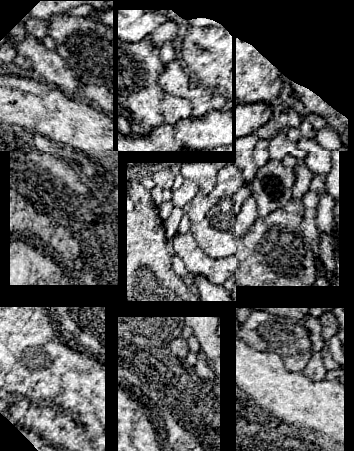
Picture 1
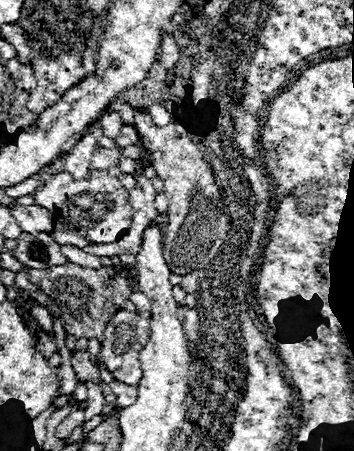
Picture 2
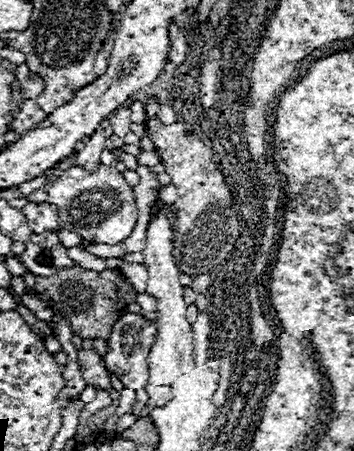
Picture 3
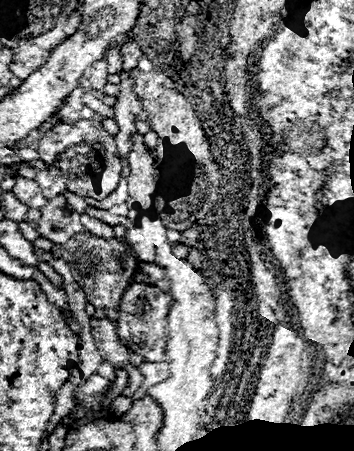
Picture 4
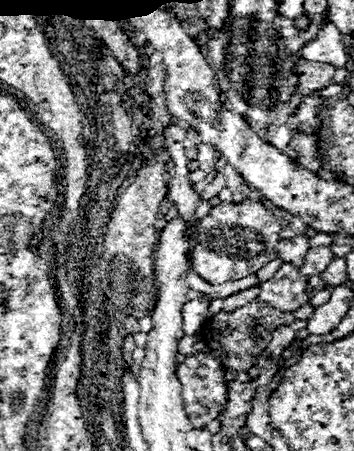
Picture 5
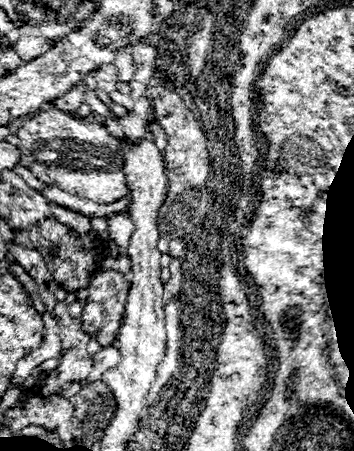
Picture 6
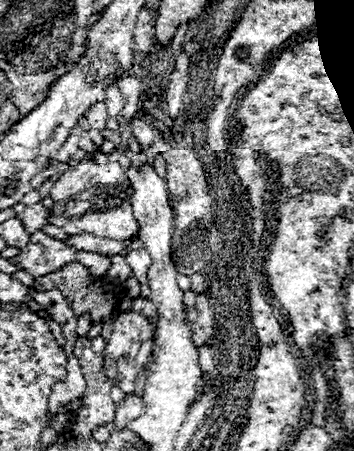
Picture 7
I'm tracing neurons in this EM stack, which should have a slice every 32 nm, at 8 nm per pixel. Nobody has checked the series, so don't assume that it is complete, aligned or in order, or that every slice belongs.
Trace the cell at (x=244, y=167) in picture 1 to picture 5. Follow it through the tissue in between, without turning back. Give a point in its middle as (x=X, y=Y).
(x=291, y=251)

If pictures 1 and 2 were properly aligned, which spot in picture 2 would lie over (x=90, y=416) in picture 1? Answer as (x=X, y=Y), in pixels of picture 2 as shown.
(x=312, y=278)

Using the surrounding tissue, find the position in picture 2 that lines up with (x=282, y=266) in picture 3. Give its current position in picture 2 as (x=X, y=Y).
(x=268, y=271)

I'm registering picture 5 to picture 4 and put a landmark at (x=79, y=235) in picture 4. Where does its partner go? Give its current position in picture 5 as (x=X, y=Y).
(x=262, y=305)

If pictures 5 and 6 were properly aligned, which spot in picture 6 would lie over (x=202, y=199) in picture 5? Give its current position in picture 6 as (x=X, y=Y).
(x=116, y=121)

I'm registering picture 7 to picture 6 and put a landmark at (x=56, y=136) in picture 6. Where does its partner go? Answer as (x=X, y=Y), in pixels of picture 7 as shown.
(x=84, y=187)

